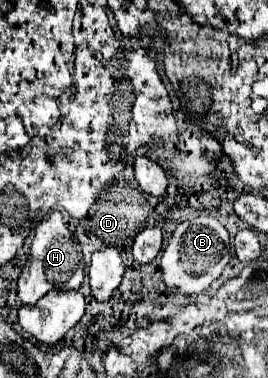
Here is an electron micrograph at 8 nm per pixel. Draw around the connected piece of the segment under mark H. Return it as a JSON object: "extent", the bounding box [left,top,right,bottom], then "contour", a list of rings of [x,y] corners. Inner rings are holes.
{"extent":[18,211,84,305],"contour":[[[52,211],[46,219],[42,219],[36,227],[28,261],[18,277],[18,301],[22,305],[34,305],[40,297],[44,297],[48,291],[76,291],[80,289],[84,279],[84,257],[74,241],[74,235],[62,221],[60,211]]]}

